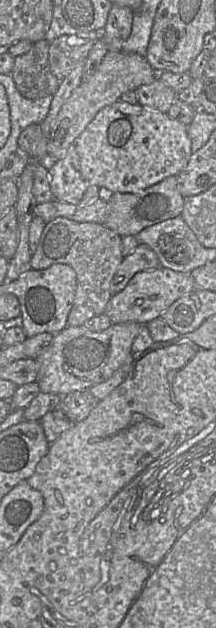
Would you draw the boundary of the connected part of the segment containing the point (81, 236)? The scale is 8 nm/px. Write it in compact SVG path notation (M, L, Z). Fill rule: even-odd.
M59 217L46 223L37 249L31 256L31 269L43 270L58 263L73 268L76 290L67 325L82 326L85 321L104 313L112 296L111 280L123 258L122 237L103 224L79 223Z

